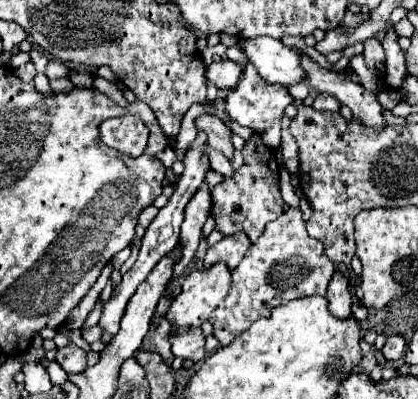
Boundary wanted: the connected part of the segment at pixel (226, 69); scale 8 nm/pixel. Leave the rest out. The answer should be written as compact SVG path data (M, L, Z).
M223 59L219 63L211 63L207 67L207 79L211 79L217 87L223 87L223 89L231 89L239 83L239 77L241 77L241 67L229 59Z

